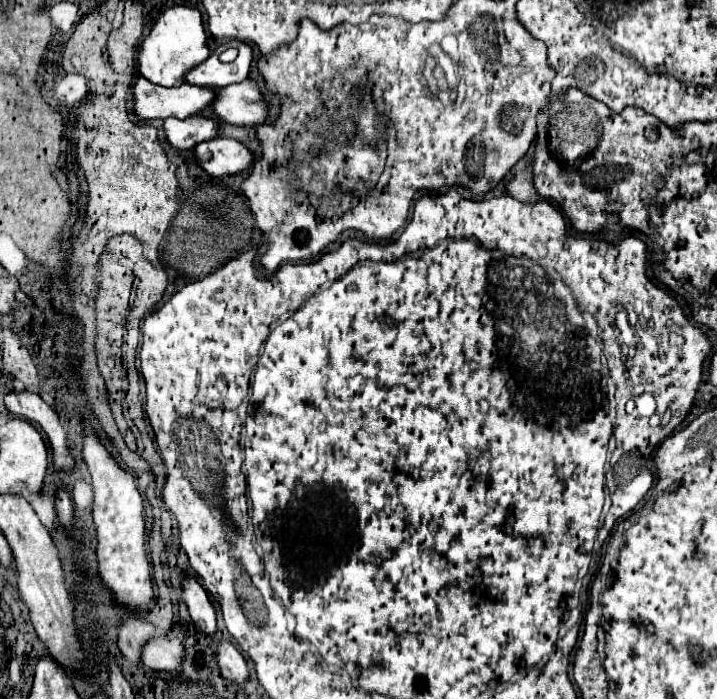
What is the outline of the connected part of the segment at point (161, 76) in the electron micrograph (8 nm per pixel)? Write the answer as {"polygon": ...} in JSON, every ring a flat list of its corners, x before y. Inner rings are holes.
{"polygon":[[172,6,154,20,148,36,142,38,138,46,138,56,136,56,136,68,140,76,150,80,152,84,178,86,184,82,184,74,190,68,204,62,208,56,210,56,210,50,206,44,206,30,198,8]]}

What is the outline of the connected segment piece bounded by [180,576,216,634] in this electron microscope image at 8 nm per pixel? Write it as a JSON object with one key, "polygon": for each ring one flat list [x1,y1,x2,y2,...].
{"polygon":[[182,578,182,600,188,606,188,614,196,626,196,630,212,634,216,632,216,612,210,604,206,590,194,578]]}

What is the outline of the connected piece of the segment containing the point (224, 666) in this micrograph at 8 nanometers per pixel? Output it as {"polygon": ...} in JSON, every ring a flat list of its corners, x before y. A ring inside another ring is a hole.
{"polygon":[[226,638,220,640,218,650,216,650,216,662,218,662,222,678,232,680,232,682,246,682,248,664,230,640,226,640]]}

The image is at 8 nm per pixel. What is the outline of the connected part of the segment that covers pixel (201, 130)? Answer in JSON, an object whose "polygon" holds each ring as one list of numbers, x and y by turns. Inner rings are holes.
{"polygon":[[190,116,186,120,166,118,164,120,164,136,168,144,176,150,190,150,198,142,210,140,218,134,218,122,206,116]]}

